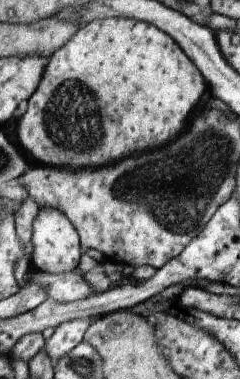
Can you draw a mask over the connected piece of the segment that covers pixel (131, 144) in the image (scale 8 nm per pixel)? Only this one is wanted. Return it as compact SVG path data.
M133 18L96 19L81 25L78 33L49 58L38 88L28 99L26 113L18 120L18 145L34 164L46 168L102 167L174 139L204 91L200 69L172 36Z

